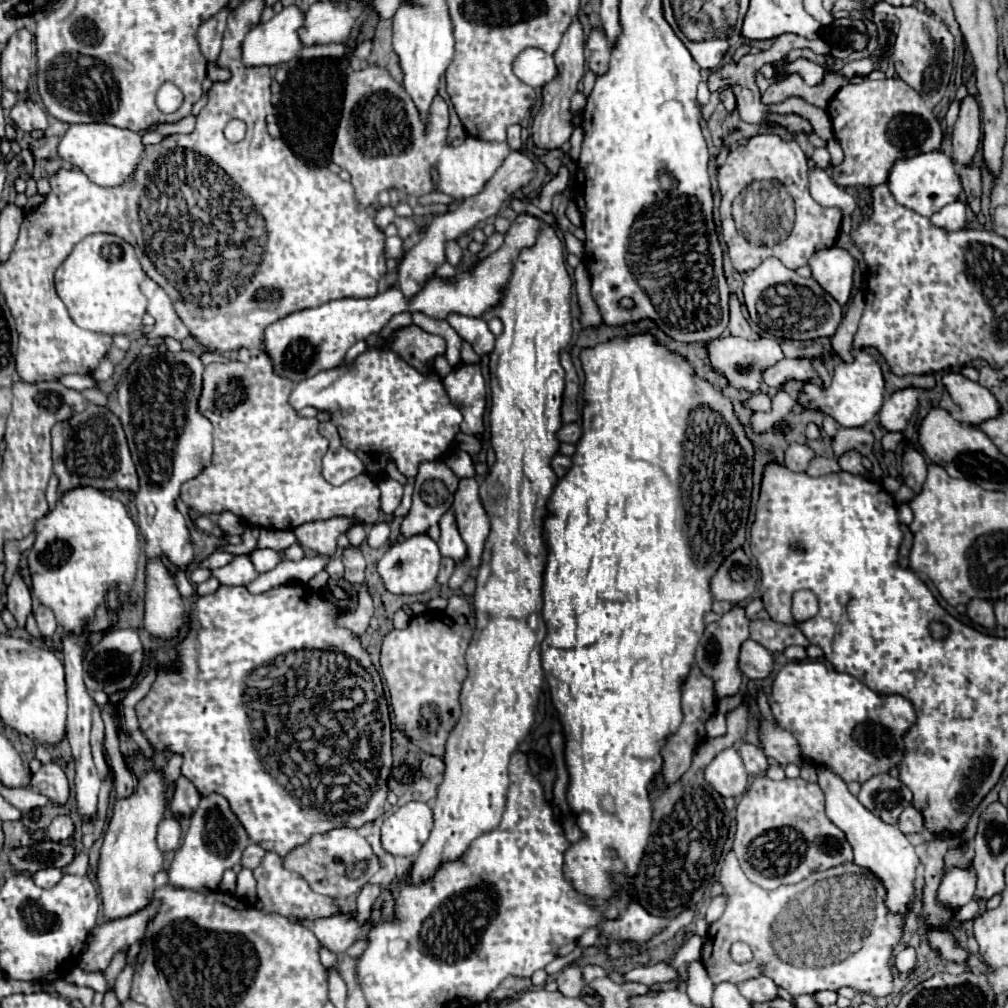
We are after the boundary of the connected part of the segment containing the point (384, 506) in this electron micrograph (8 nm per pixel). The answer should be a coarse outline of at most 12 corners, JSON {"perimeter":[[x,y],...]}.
{"perimeter":[[386,476],[378,482],[380,510],[392,514],[402,500],[402,484]]}

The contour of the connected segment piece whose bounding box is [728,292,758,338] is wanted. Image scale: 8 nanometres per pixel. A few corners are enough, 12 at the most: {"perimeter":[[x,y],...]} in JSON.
{"perimeter":[[730,294],[732,336],[758,338],[742,316],[736,294]]}

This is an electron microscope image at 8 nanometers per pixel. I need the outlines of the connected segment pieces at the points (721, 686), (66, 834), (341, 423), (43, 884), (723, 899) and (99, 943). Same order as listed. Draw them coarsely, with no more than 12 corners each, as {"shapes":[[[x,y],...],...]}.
{"shapes":[[[734,606],[706,626],[696,666],[718,700],[740,690],[750,620]],[[58,814],[48,826],[54,842],[66,842],[74,834],[74,822],[66,814]],[[386,348],[298,382],[372,480],[444,458],[462,422],[436,372]],[[44,868],[32,876],[40,888],[52,888],[62,878],[62,870]],[[728,894],[714,896],[706,910],[708,924],[716,922],[726,908]],[[158,904],[98,924],[78,966],[104,972],[118,952],[144,938]]]}

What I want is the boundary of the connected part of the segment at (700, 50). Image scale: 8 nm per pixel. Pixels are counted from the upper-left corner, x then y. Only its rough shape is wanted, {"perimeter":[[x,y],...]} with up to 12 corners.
{"perimeter":[[682,40],[700,68],[720,66],[728,40]]}

